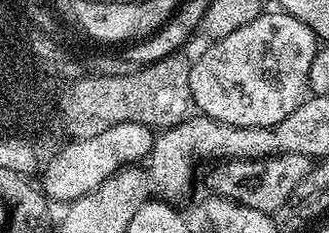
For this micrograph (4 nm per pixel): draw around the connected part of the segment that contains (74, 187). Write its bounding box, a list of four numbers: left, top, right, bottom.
[40,122,155,202]

